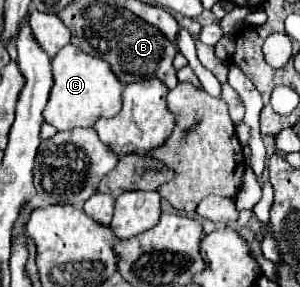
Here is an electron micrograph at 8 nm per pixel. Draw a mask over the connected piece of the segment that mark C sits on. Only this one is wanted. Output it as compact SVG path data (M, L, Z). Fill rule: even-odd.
M72 44L58 50L52 60L54 86L44 108L44 120L58 130L72 130L76 126L94 126L98 118L110 118L122 108L124 84L110 70L110 64L98 56L90 56Z

